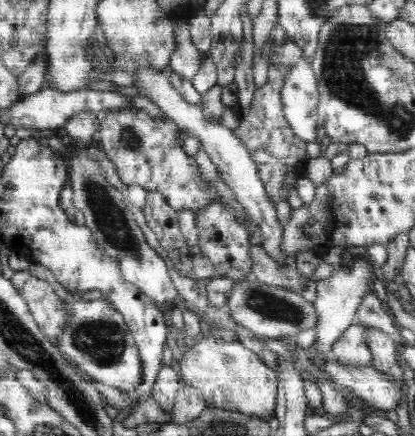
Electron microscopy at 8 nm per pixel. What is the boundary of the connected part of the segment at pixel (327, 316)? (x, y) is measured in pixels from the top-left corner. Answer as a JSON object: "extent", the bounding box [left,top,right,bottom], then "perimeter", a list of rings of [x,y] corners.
{"extent":[310,258,379,355],"perimeter":[[[357,258],[351,264],[337,266],[332,276],[316,282],[316,299],[312,303],[316,308],[318,321],[314,326],[317,342],[310,346],[313,353],[317,353],[317,355],[330,354],[337,340],[351,325],[356,323],[354,314],[369,290],[369,282],[373,282],[378,277],[374,275],[379,275],[378,267],[375,265],[370,269],[368,262]]]}

